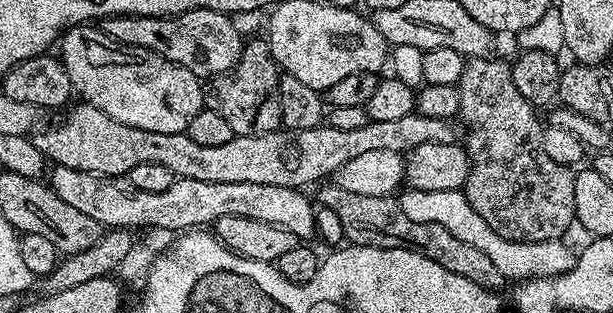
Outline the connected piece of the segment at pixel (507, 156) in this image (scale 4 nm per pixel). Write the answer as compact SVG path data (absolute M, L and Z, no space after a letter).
M491 56L474 57L465 60L462 79L458 86L460 90L458 117L459 120L464 120L465 127L469 129L466 148L468 151L468 161L472 164L462 192L466 195L470 207L474 207L474 211L478 211L478 215L482 215L482 219L486 219L487 225L494 227L494 231L498 231L498 235L502 235L502 239L525 241L526 243L561 240L561 238L565 236L563 233L566 232L568 228L573 228L576 220L576 212L574 211L574 179L576 178L576 174L569 166L554 163L554 159L550 159L550 155L546 155L546 147L544 146L545 122L540 122L540 117L536 114L539 113L537 106L530 104L530 102L518 92L518 87L514 87L511 64L509 64L507 60L505 62L492 60L493 58Z

